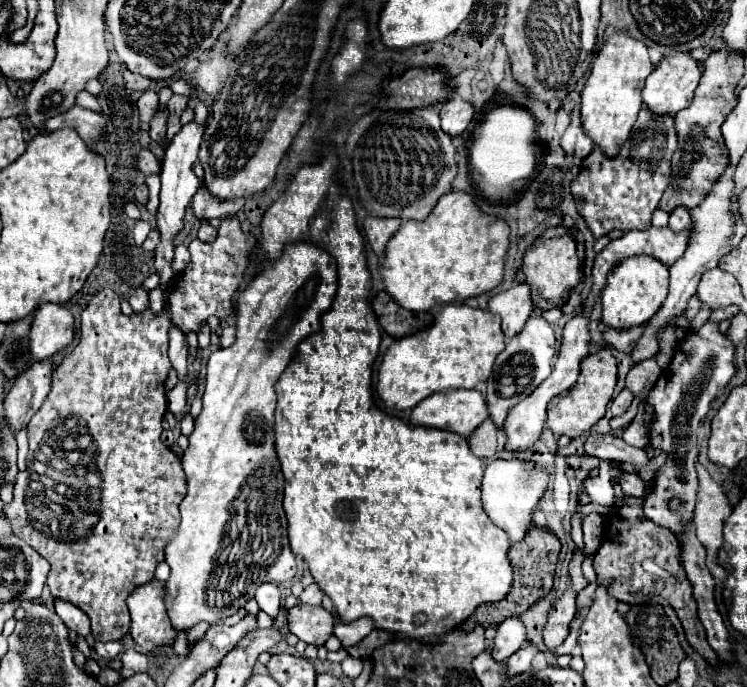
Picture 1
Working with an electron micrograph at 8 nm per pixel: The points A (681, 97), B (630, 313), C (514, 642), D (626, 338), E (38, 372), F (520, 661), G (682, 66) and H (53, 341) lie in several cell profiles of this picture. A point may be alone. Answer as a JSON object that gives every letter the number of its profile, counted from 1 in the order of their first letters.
{"A":1,"B":2,"C":3,"D":4,"E":5,"F":6,"G":1,"H":7}

